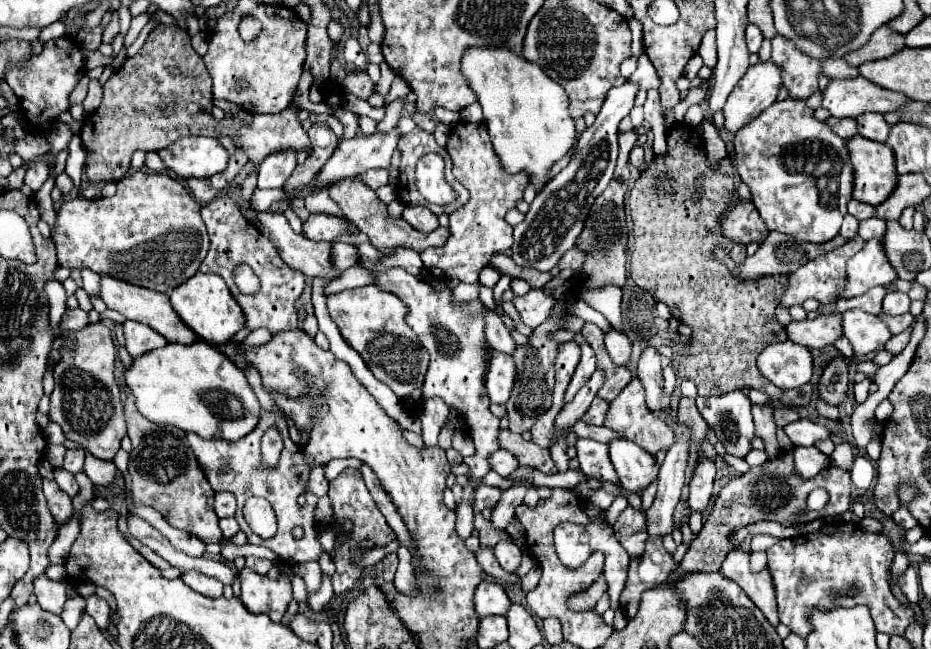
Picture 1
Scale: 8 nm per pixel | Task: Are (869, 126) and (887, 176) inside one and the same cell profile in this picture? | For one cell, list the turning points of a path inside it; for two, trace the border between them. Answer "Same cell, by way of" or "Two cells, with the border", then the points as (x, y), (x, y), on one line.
Two cells, with the border (859, 135), (865, 136), (866, 138), (868, 138), (868, 140), (875, 140), (876, 142), (886, 143)

